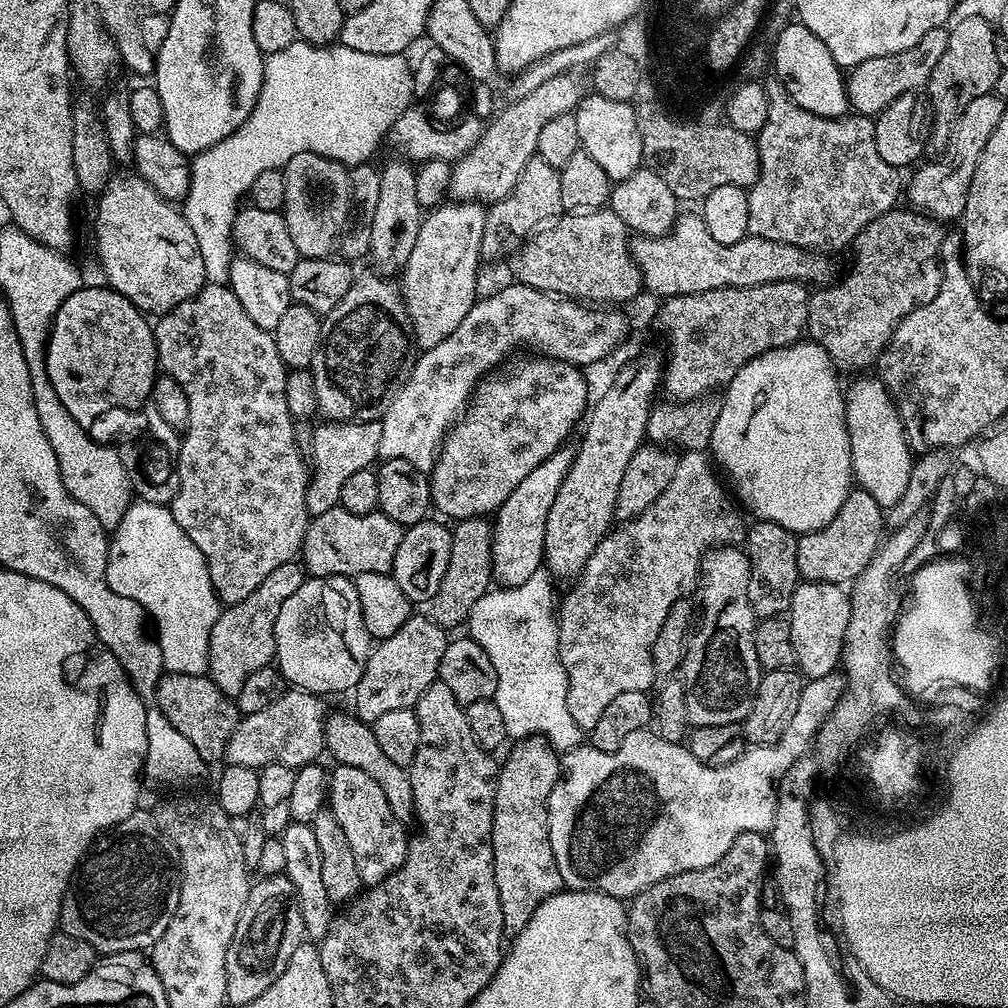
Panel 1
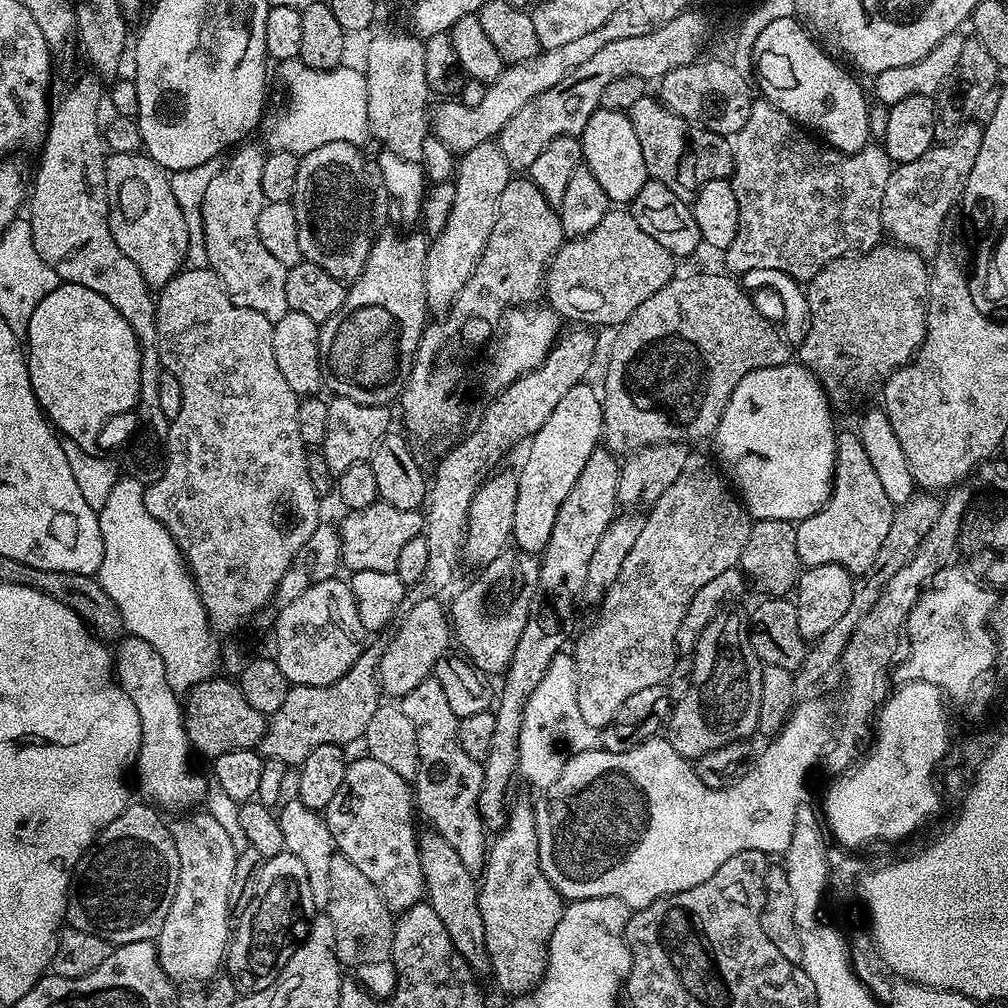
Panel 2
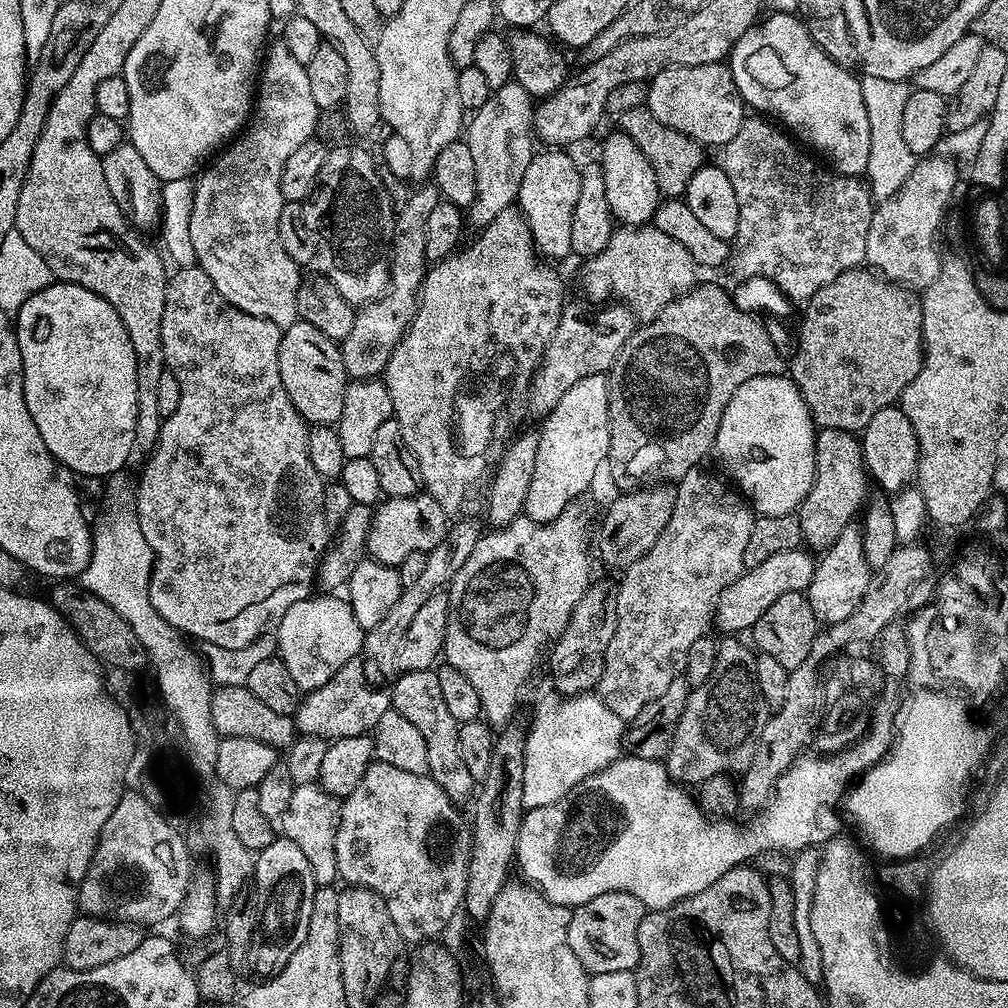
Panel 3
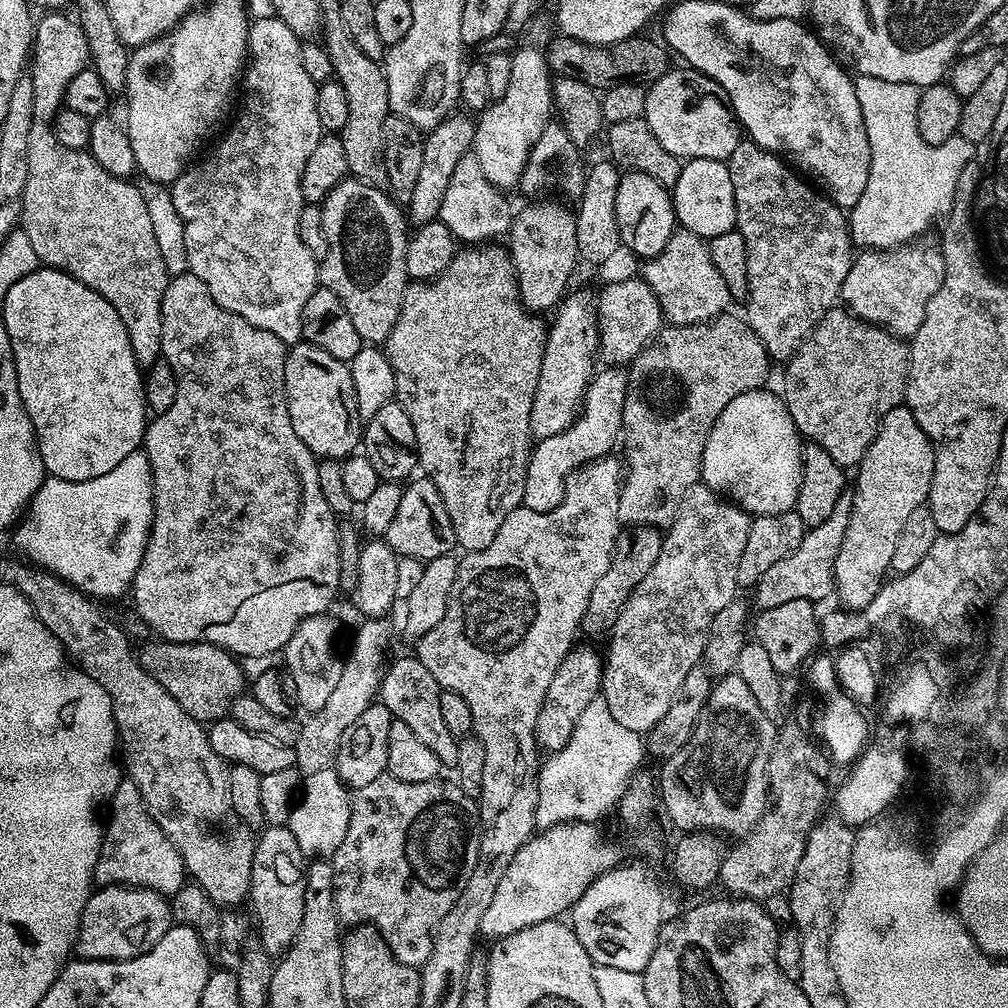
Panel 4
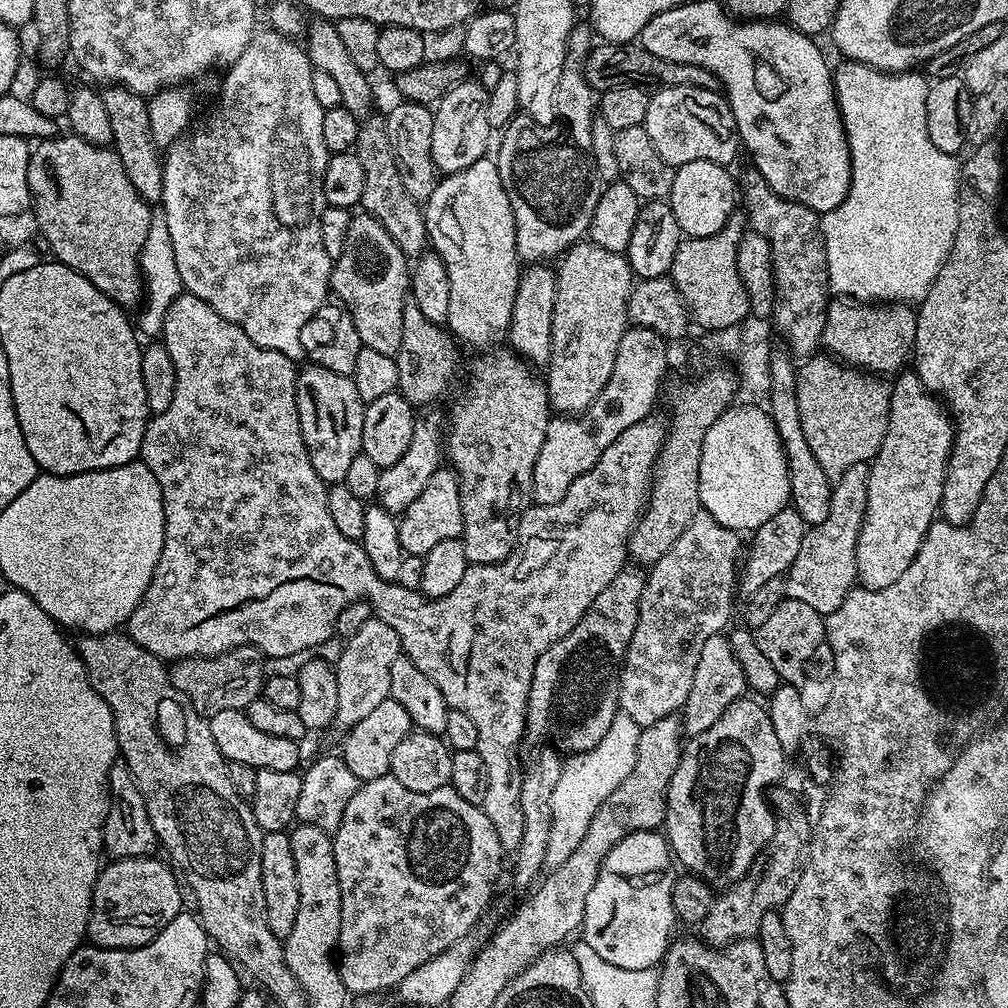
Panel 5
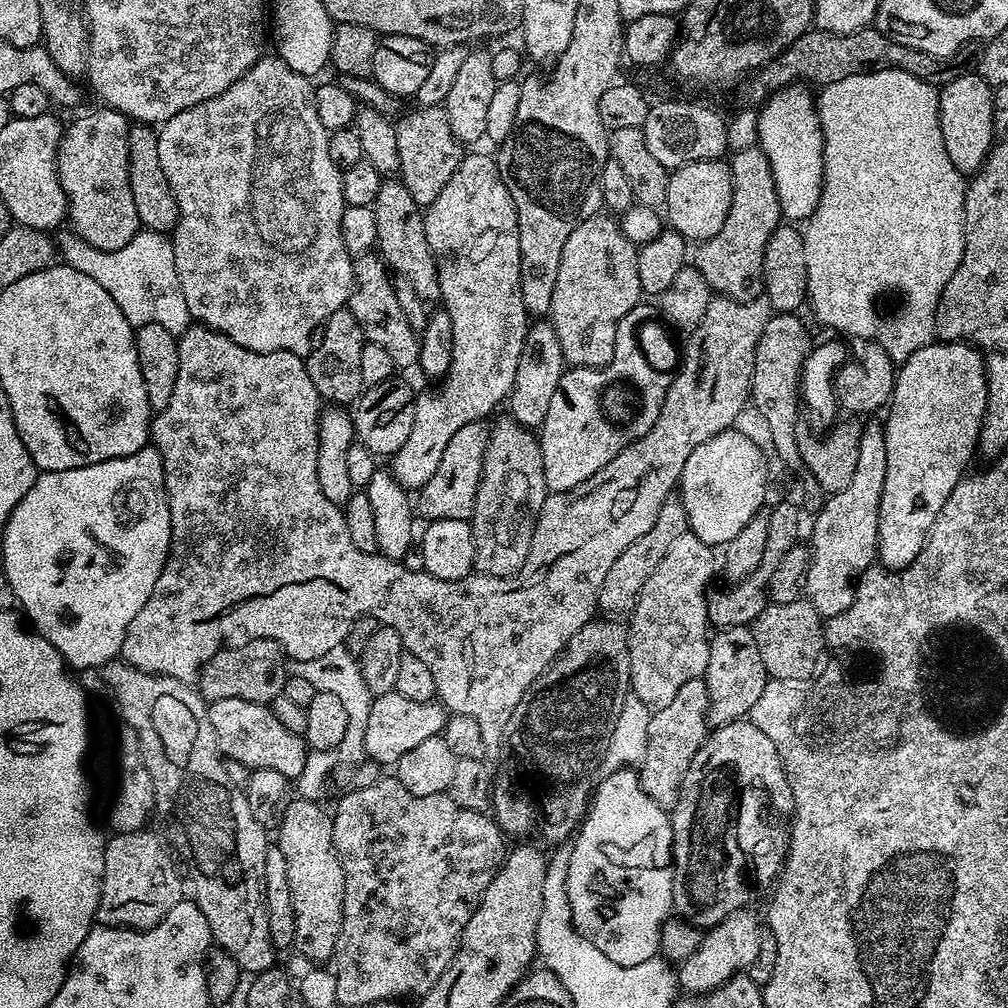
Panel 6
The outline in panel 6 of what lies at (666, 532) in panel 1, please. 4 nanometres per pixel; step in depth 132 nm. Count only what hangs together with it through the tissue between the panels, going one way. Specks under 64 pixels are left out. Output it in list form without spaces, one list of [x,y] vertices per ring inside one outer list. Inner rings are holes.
[[[690,530],[682,534],[666,550],[666,558],[658,562],[654,574],[642,586],[642,594],[638,594],[638,602],[630,614],[626,627],[628,630],[628,649],[630,650],[630,685],[631,695],[637,696],[649,709],[655,710],[666,706],[666,702],[674,699],[681,686],[686,682],[699,680],[706,670],[706,662],[710,662],[710,621],[708,619],[708,595],[712,575],[718,572],[718,556],[713,545],[702,542]]]

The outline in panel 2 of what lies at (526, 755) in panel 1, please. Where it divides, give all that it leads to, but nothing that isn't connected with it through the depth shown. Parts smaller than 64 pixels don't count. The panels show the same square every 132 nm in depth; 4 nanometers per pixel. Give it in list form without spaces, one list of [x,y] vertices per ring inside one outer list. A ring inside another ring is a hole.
[[[517,803],[508,813],[508,821],[503,828],[495,833],[488,849],[488,858],[484,861],[478,891],[478,910],[482,910],[482,926],[486,926],[486,950],[492,963],[491,979],[496,979],[497,986],[502,991],[509,992],[509,997],[519,998],[525,992],[531,992],[544,976],[544,971],[548,968],[548,945],[566,911],[564,897],[552,885],[550,878],[546,878],[540,865],[536,808],[533,805]]]

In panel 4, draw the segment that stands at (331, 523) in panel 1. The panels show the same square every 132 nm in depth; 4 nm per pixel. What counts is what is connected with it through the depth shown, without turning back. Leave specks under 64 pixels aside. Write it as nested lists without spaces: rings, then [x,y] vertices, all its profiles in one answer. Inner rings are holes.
[[[413,479],[404,488],[402,503],[394,513],[390,530],[384,532],[383,539],[388,541],[397,557],[409,556],[427,562],[439,556],[449,555],[457,547],[457,543],[454,538],[454,526],[450,526],[450,514],[446,510],[446,502],[442,502],[438,486],[434,486],[434,482],[430,479],[419,479]]]

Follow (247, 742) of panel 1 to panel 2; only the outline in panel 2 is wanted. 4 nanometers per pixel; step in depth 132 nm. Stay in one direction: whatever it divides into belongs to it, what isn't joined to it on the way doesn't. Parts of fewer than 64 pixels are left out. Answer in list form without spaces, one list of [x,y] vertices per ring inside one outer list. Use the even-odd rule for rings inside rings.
[[[365,647],[358,662],[338,682],[322,686],[294,684],[289,687],[286,702],[278,706],[268,721],[268,729],[260,739],[258,751],[270,760],[281,760],[289,766],[303,764],[310,750],[327,744],[349,746],[363,737],[374,710],[382,703],[382,689],[378,669],[380,667],[381,649]]]

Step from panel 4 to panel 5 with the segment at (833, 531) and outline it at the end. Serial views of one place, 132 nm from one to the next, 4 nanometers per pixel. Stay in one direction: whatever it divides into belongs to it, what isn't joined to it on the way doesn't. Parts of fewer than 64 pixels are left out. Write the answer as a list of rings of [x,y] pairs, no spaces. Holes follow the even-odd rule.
[[[868,464],[850,466],[850,470],[846,470],[846,474],[842,474],[842,478],[833,483],[830,514],[826,514],[826,522],[818,522],[805,531],[802,550],[798,550],[798,558],[794,558],[783,577],[785,597],[806,602],[806,606],[818,610],[823,617],[838,610],[846,594],[857,583],[856,547],[866,514],[868,469]]]

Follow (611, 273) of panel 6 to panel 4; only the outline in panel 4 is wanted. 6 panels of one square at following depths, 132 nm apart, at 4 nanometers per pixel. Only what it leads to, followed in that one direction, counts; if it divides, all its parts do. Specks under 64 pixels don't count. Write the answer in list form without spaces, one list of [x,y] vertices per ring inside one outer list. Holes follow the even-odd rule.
[[[569,291],[560,301],[547,325],[548,337],[542,354],[542,370],[538,370],[538,390],[534,390],[534,406],[530,406],[530,430],[533,441],[562,434],[576,421],[584,407],[584,395],[594,375],[592,356],[597,355],[600,326],[596,318],[593,293]]]

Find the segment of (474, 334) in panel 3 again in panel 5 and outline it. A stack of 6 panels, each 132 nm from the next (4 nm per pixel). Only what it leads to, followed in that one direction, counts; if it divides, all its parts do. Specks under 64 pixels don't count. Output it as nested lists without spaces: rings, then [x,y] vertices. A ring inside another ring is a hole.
[[[411,298],[405,300],[402,346],[398,346],[395,355],[398,366],[398,382],[400,383],[398,391],[414,406],[420,406],[420,404],[428,404],[424,406],[435,405],[432,403],[447,390],[448,383],[456,376],[456,367],[460,364],[460,356],[456,353],[456,348],[458,349],[457,341],[450,331],[445,330],[441,325],[430,322],[426,318],[426,314],[422,314],[422,310],[418,310],[418,306]],[[496,346],[485,351],[476,360],[476,365],[472,368],[472,377],[468,380],[468,385],[464,388],[464,393],[452,404],[452,413],[446,416],[446,460],[453,472],[456,473],[460,483],[460,497],[462,498],[462,522],[464,523],[464,549],[469,565],[474,564],[501,564],[512,552],[512,547],[518,539],[518,529],[520,526],[520,516],[533,503],[532,483],[534,482],[534,462],[538,462],[538,454],[542,450],[542,442],[546,438],[548,421],[550,419],[550,405],[548,402],[548,385],[543,379],[535,376],[527,360],[523,360],[512,350],[504,346]]]

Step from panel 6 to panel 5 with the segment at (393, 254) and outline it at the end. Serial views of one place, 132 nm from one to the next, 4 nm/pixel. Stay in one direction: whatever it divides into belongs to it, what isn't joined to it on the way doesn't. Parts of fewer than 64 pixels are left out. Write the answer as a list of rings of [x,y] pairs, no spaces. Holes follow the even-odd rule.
[[[376,115],[360,120],[354,149],[358,162],[362,162],[362,170],[366,173],[366,186],[362,186],[359,207],[382,222],[386,234],[394,238],[405,256],[416,258],[429,247],[424,209],[421,201],[406,194],[406,186],[402,186],[402,174],[398,174],[398,162],[394,158],[394,146],[390,146],[388,132],[384,129],[385,117]]]

